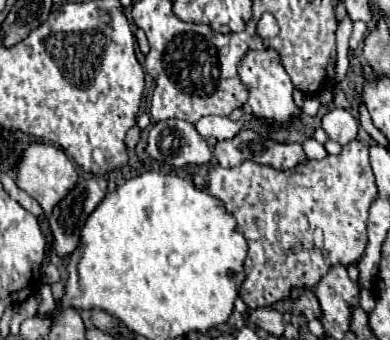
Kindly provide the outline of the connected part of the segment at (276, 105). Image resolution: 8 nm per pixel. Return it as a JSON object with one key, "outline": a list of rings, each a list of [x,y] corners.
{"outline":[[[265,48],[265,50],[253,50],[249,52],[239,66],[239,76],[249,88],[249,100],[245,102],[243,110],[247,114],[253,114],[257,118],[263,118],[269,126],[281,126],[283,122],[289,122],[291,118],[299,116],[299,110],[293,102],[293,82],[285,74],[281,60],[277,52]]]}

